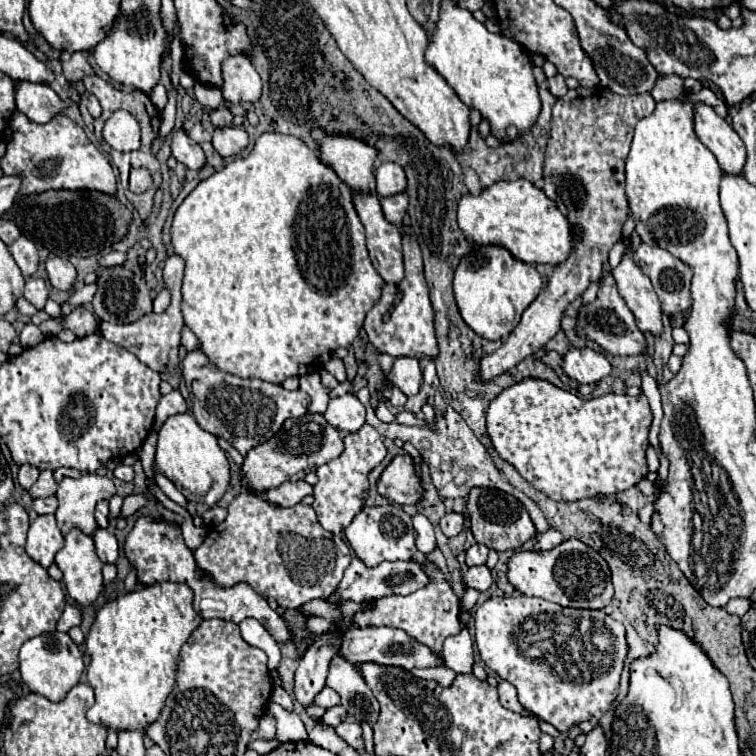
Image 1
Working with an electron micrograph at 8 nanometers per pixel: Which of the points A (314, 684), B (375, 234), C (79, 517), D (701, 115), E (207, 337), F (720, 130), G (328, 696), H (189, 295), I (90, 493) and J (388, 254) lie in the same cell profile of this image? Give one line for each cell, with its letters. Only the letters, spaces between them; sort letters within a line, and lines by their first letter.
A
B J
C I
D F
E H
G

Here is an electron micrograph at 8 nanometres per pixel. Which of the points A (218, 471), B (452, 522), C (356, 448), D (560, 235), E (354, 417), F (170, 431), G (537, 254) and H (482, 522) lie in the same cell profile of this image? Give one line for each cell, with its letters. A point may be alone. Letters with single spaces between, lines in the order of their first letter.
A F
B
C
D G
E
H

